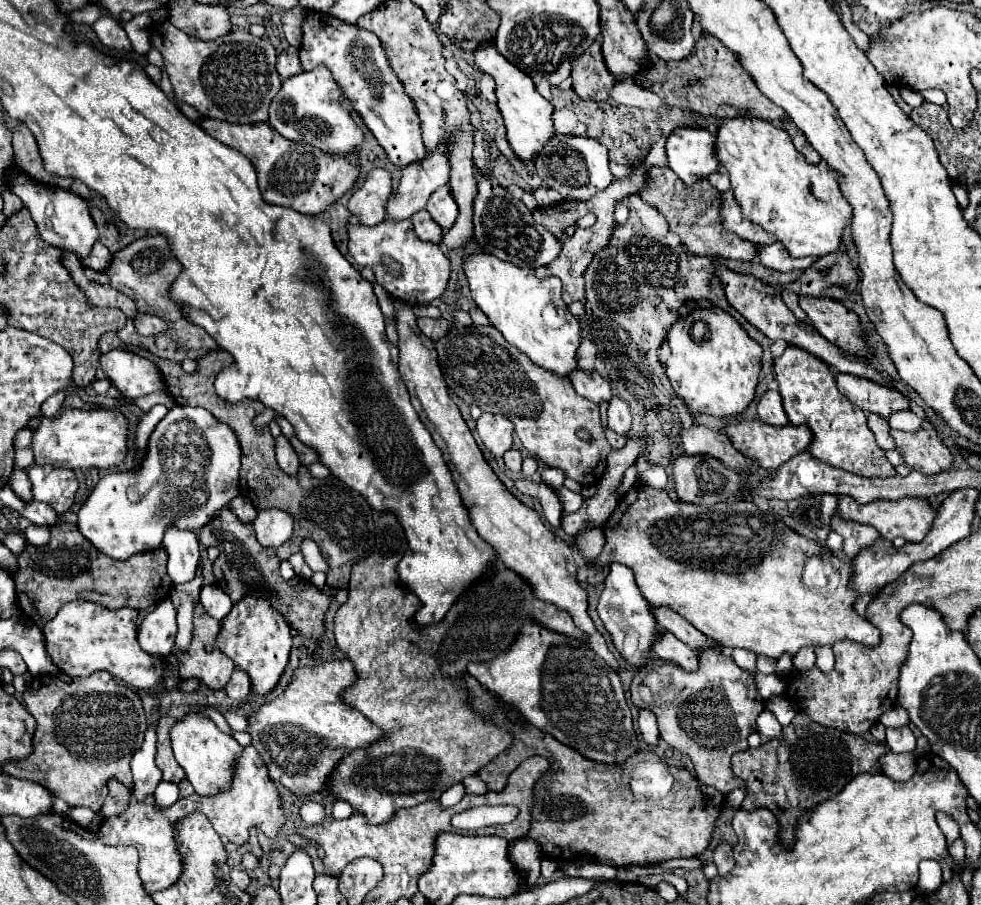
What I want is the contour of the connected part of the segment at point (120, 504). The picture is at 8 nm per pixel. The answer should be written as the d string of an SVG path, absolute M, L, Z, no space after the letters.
M175 405L153 431L145 461L139 469L109 473L99 479L89 499L77 513L79 533L111 559L127 559L143 551L159 549L165 527L177 525L189 531L197 531L207 525L217 515L217 511L239 493L239 469L241 445L235 431L229 425L217 421L207 409Z

